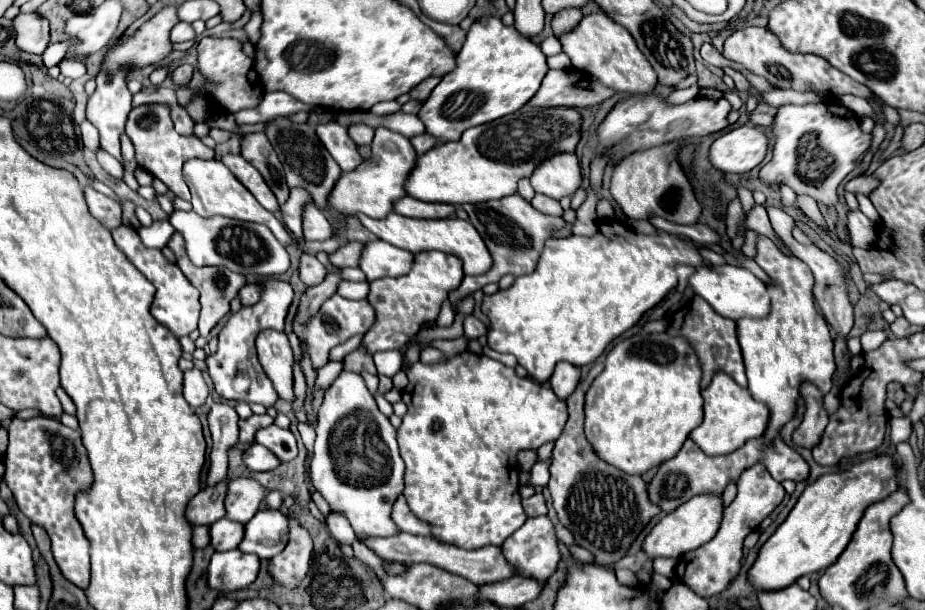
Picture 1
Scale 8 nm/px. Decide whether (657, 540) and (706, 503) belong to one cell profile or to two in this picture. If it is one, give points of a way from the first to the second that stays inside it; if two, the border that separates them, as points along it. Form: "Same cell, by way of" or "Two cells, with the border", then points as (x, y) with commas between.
Same cell, by way of (686, 526)

